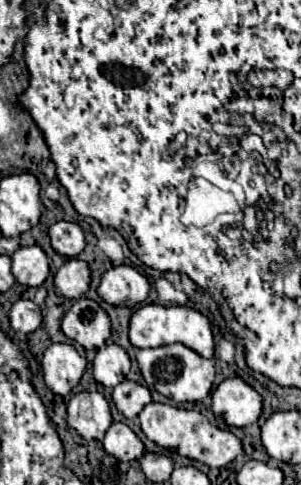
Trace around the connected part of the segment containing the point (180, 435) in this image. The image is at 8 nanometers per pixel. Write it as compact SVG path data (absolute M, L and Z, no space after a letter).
M150 403L138 415L144 435L164 449L172 449L184 457L196 459L208 467L226 467L242 453L242 441L228 429L212 425L200 411L178 409L168 403Z

